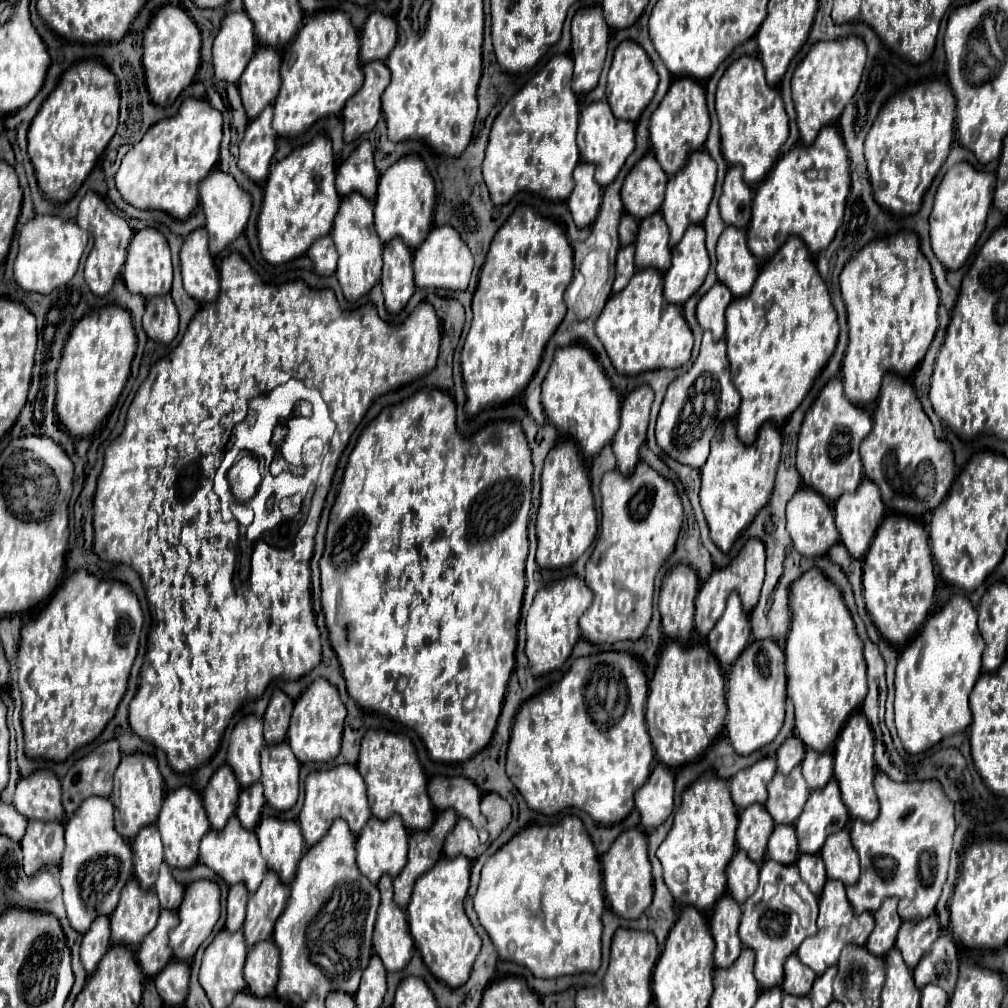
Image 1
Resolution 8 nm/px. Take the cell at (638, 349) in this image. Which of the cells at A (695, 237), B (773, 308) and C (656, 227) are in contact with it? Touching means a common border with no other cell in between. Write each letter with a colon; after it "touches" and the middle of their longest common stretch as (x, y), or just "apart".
A: touches (665, 297)
B: apart
C: touches (651, 268)

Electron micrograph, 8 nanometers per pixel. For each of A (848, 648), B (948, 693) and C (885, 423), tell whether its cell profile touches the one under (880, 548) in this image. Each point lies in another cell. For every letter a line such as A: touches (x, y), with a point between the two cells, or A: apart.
A: apart
B: touches (923, 625)
C: touches (906, 515)

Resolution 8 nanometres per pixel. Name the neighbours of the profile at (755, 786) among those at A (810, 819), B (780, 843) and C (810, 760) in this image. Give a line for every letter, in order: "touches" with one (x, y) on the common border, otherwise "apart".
A: apart
B: apart
C: apart

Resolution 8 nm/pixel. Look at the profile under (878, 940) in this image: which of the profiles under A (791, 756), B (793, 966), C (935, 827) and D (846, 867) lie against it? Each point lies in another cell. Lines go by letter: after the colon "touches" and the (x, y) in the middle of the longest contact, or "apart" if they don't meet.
A: apart
B: apart
C: touches (897, 905)
D: apart

